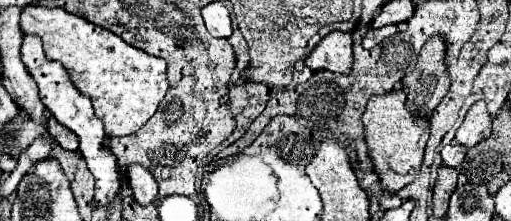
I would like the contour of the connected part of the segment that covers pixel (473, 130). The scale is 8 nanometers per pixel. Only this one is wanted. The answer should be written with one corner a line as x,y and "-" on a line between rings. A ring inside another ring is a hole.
476,101
466,117
464,123
460,125
460,129
456,131
456,143
464,145
464,147
474,147
478,145
484,137
490,137
490,127
492,127
492,119
486,111
486,103
484,101

